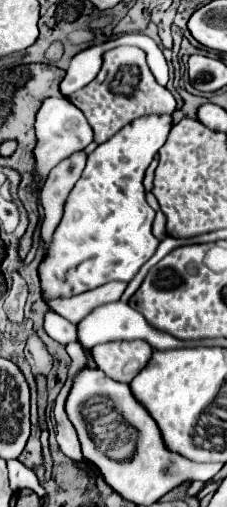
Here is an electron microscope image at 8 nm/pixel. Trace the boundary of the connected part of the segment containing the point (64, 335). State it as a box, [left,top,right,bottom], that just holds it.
[44,311,77,345]

